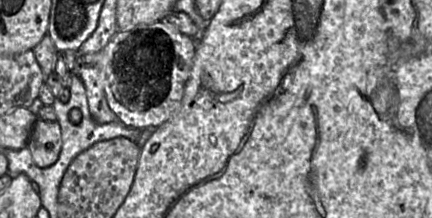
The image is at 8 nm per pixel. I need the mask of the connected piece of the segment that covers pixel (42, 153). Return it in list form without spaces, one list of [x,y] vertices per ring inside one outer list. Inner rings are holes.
[[[37,119],[27,144],[34,163],[40,168],[53,165],[62,147],[61,128],[58,121]]]

